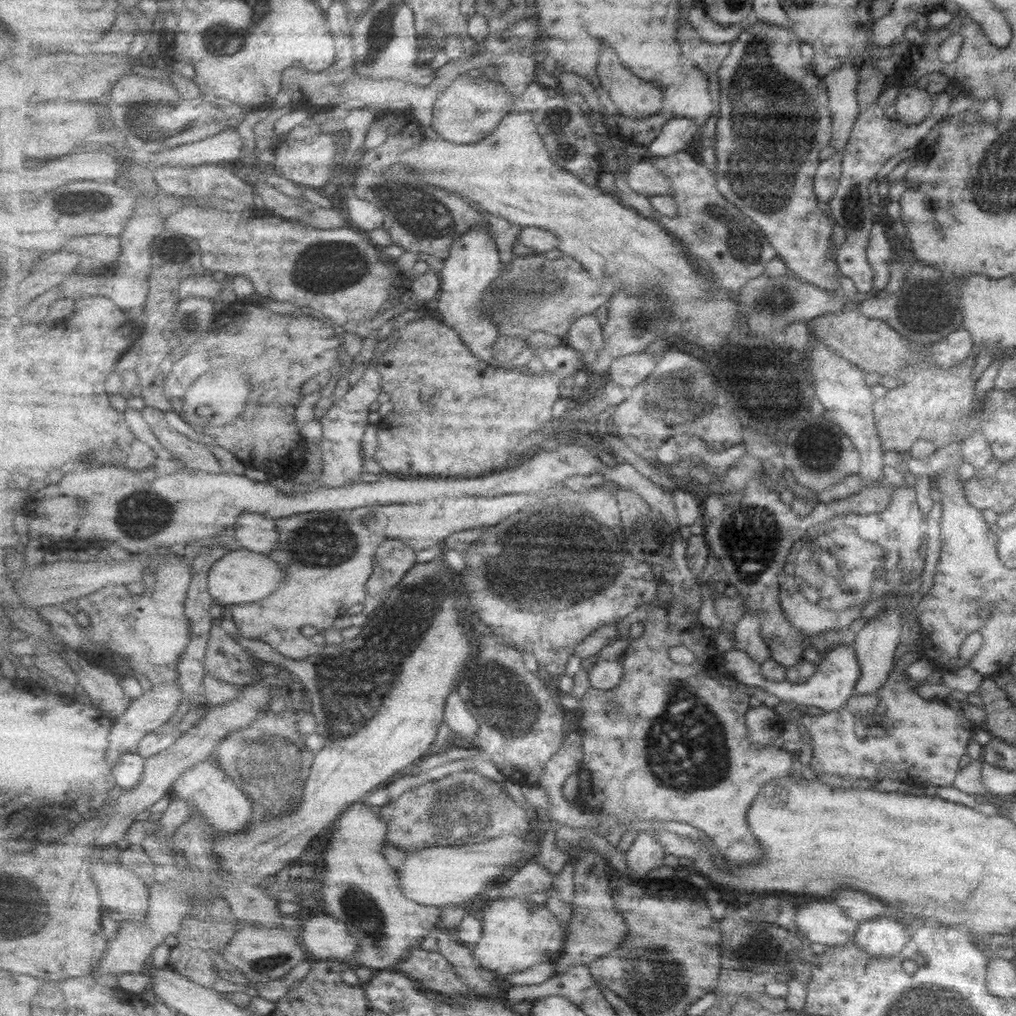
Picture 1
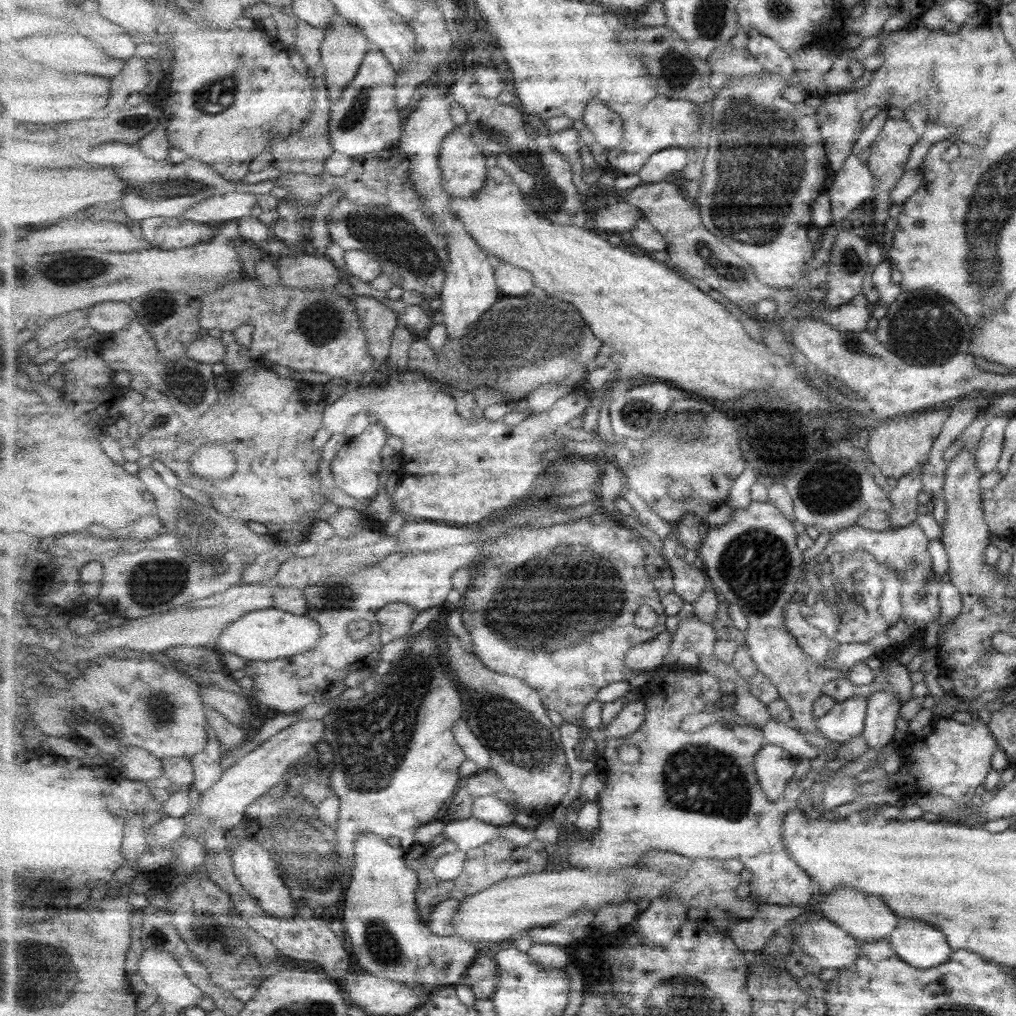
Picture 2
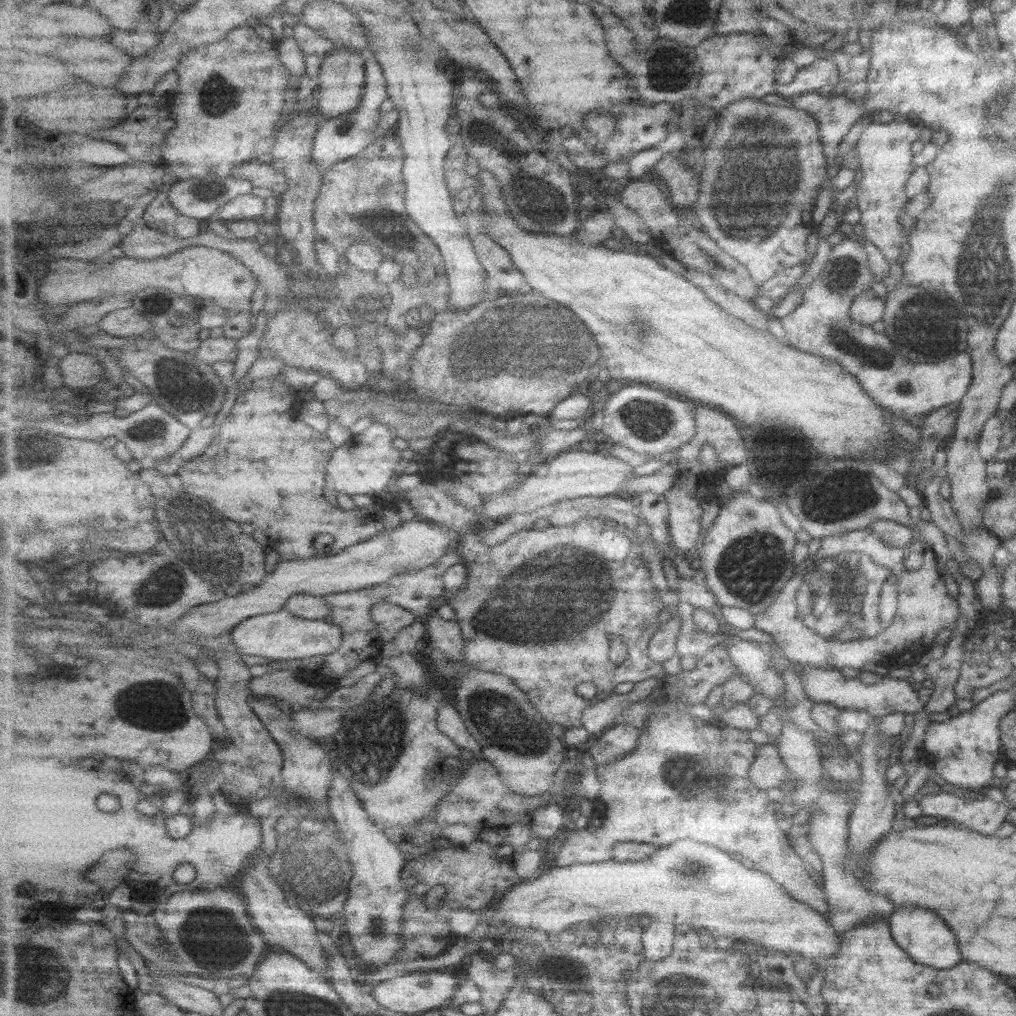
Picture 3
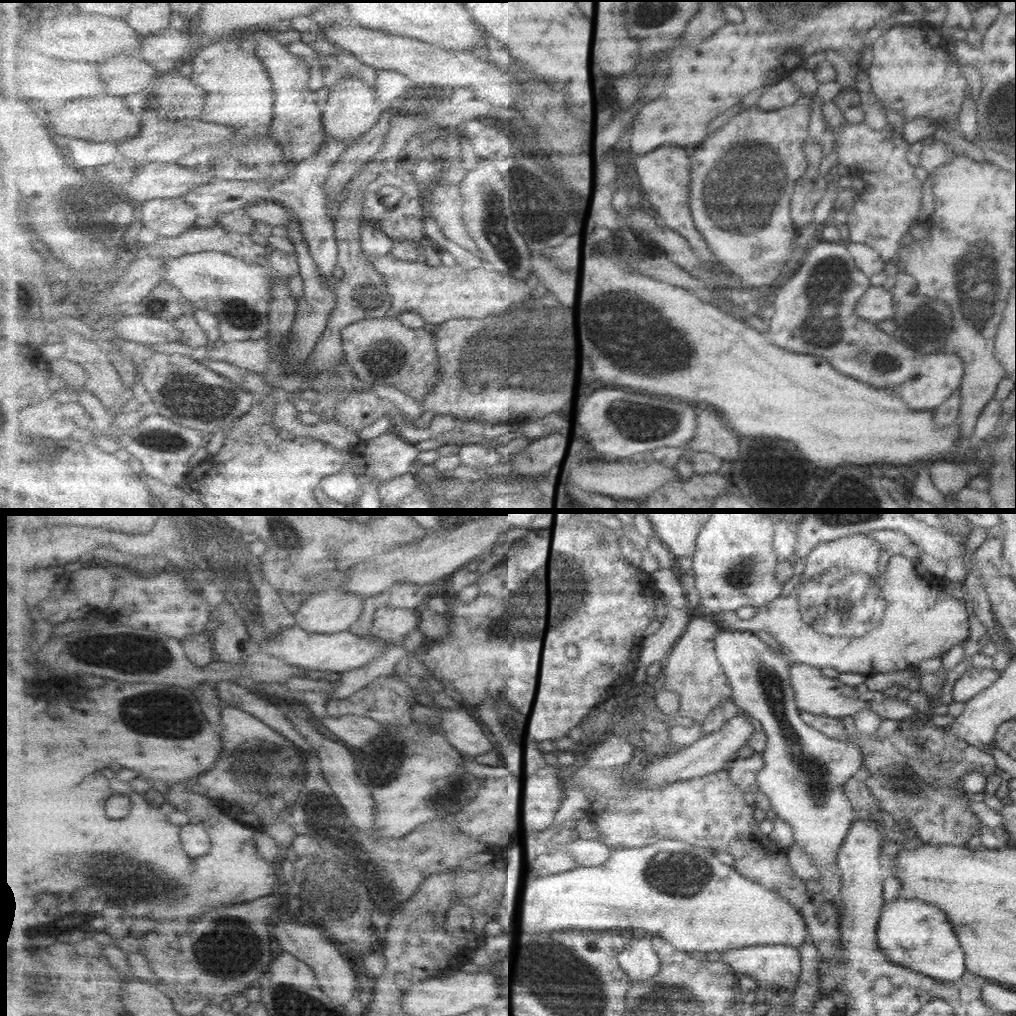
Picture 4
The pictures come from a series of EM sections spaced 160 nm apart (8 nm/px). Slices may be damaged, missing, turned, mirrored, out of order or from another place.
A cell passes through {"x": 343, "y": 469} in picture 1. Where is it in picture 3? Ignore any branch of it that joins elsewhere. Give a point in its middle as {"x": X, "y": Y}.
{"x": 365, "y": 465}

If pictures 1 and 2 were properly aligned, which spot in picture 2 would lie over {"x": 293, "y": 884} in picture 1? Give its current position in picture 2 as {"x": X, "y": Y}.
{"x": 321, "y": 938}

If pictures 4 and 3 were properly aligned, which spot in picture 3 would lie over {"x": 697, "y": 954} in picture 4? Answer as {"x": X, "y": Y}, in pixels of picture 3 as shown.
{"x": 708, "y": 950}

